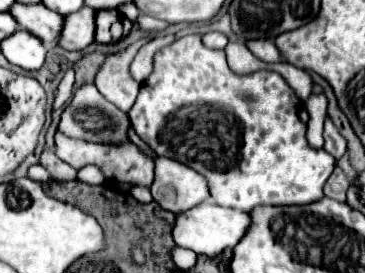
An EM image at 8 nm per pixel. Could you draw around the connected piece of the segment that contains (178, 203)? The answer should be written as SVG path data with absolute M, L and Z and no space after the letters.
M156 158L156 178L150 186L152 198L174 214L186 212L210 198L204 176L170 158Z

